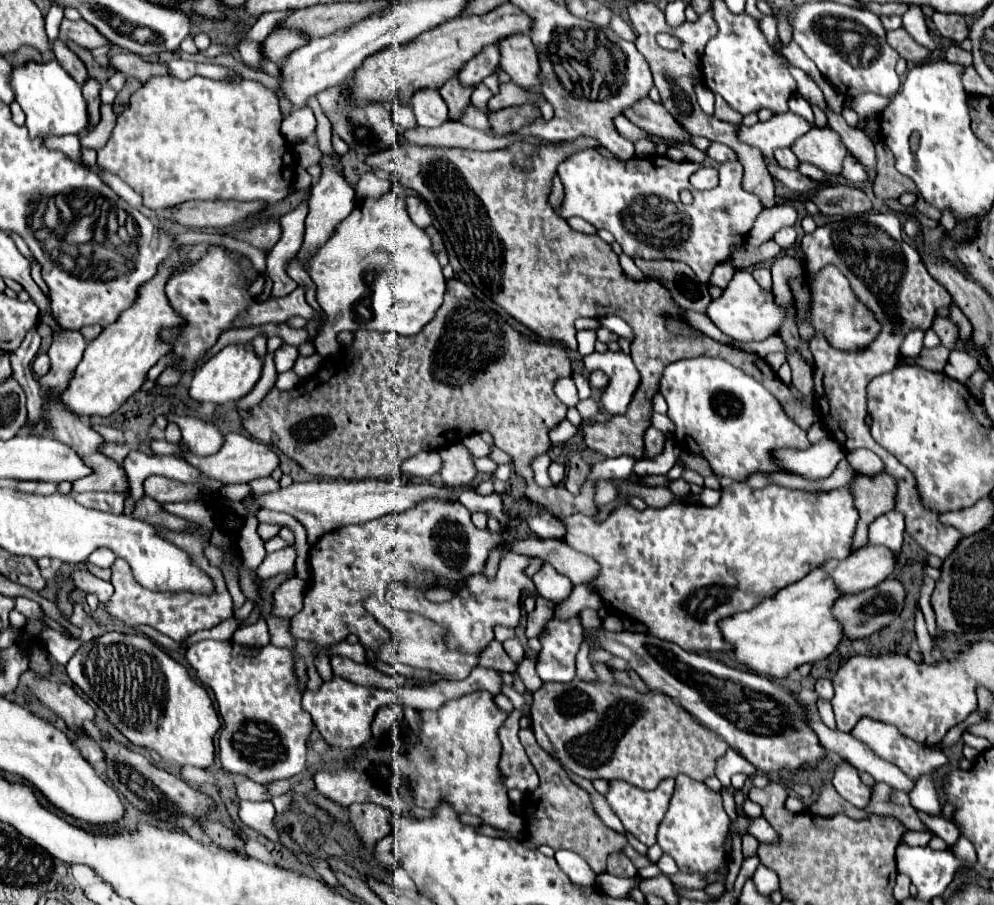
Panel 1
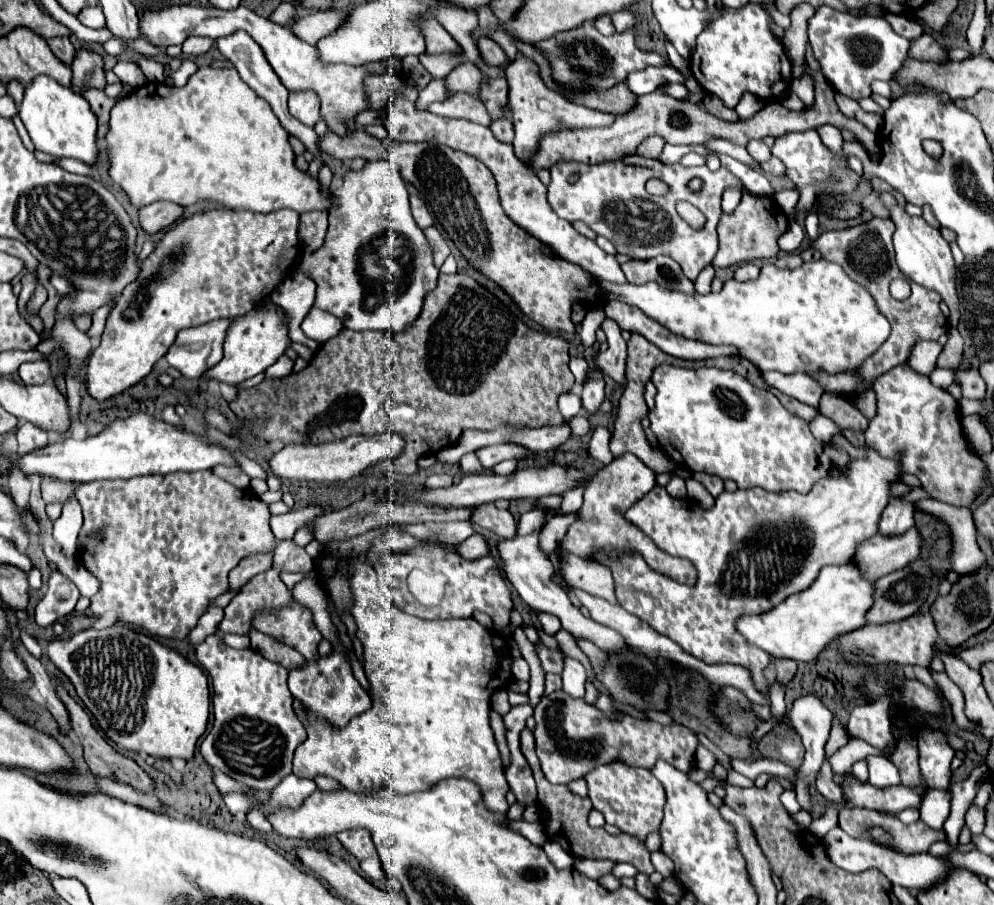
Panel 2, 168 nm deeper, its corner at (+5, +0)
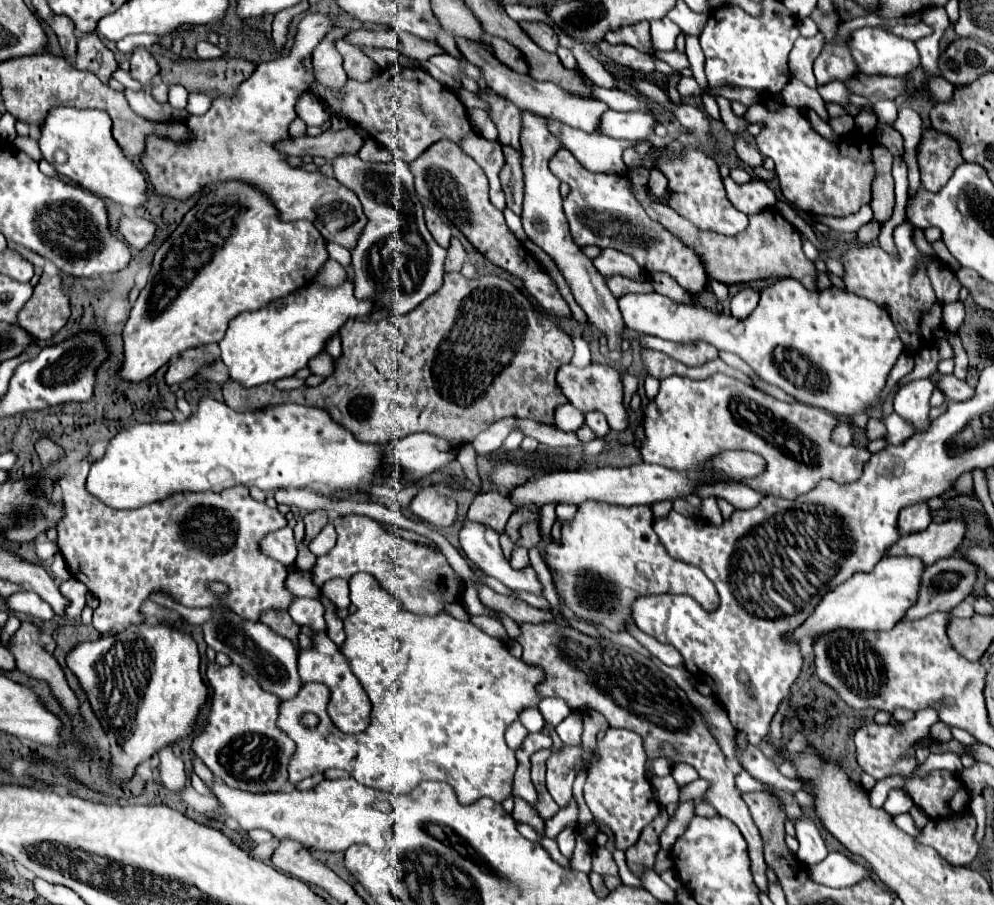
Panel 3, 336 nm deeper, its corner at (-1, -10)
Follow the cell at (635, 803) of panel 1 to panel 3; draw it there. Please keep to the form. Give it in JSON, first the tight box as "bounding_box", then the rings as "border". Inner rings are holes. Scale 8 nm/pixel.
{"bounding_box":[583,728,661,850],"border":[[[609,728],[605,738],[597,744],[597,752],[599,760],[589,768],[583,788],[585,804],[593,818],[605,824],[615,836],[617,848],[627,850],[637,842],[641,830],[661,812],[661,806],[653,796],[651,782],[645,776],[647,754],[643,750],[643,738],[637,732],[625,728]]]}

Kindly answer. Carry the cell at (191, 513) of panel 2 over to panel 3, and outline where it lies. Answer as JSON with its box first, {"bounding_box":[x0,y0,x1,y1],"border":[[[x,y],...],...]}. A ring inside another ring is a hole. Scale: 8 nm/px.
{"bounding_box":[57,460,295,634],"border":[[[84,460],[77,474],[59,480],[59,486],[63,490],[63,518],[59,520],[57,530],[61,554],[69,566],[69,572],[99,598],[99,606],[93,612],[93,626],[101,634],[117,634],[129,626],[143,624],[145,616],[141,614],[141,606],[153,592],[165,592],[175,602],[191,608],[211,606],[213,602],[231,604],[231,610],[249,622],[259,622],[261,614],[271,608],[289,610],[295,596],[285,586],[287,568],[263,554],[259,548],[259,542],[269,532],[287,526],[285,516],[277,508],[269,508],[265,502],[253,500],[245,486],[233,486],[221,492],[177,494],[133,510],[115,510],[83,490],[83,482],[92,463]],[[211,582],[223,582],[227,586],[227,592],[221,596],[215,594],[209,588]]]}

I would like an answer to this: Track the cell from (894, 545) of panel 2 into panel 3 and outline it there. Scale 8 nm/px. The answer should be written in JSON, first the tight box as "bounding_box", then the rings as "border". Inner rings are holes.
{"bounding_box":[887,520,965,564],"border":[[[947,520],[943,524],[929,524],[923,532],[901,536],[889,550],[887,556],[915,556],[923,564],[935,564],[941,558],[953,554],[961,544],[965,524],[961,520]]]}

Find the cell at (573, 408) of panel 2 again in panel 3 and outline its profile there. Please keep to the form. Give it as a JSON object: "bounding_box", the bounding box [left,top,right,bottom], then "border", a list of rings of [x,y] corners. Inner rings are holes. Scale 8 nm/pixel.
{"bounding_box":[555,404,585,432],"border":[[[563,404],[555,410],[555,422],[557,422],[557,428],[559,430],[565,430],[565,432],[575,432],[579,430],[583,424],[585,424],[585,416],[581,410],[577,410],[575,406],[571,404]]]}

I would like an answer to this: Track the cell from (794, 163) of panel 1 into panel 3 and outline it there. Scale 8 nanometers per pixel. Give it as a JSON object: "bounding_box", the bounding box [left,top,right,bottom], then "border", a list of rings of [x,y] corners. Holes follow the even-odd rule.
{"bounding_box":[735,140,763,168],"border":[[[737,140],[735,142],[735,152],[737,156],[751,168],[757,168],[757,166],[763,166],[763,156],[761,152],[751,144],[751,142],[745,142],[745,140]]]}

